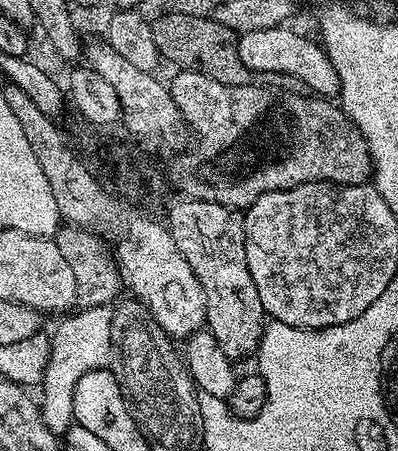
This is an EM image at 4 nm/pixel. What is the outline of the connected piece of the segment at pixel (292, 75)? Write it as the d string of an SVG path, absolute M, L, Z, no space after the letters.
M281 26L237 35L238 58L242 58L242 66L246 66L254 74L277 72L280 76L289 76L290 79L305 84L308 87L305 89L317 97L335 97L338 92L338 81L327 51L317 41L316 45L310 37L303 36L290 27Z

